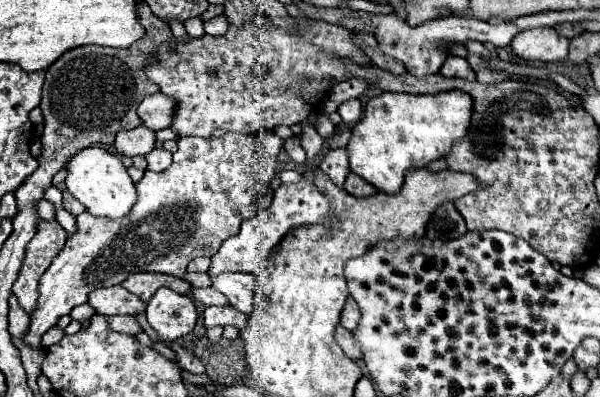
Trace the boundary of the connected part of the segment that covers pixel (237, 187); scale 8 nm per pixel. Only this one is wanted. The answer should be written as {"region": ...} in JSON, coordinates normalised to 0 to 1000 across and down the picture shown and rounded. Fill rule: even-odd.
{"region":[[[373,338],[367,348],[303,348],[290,383],[290,408],[273,433],[243,428],[240,448],[227,463],[230,504],[227,519],[203,549],[157,549],[137,534],[127,559],[127,584],[110,605],[103,635],[90,650],[83,675],[67,700],[63,776],[50,796],[50,826],[40,861],[70,877],[67,846],[93,821],[97,801],[117,791],[117,781],[147,756],[147,741],[160,725],[193,720],[210,705],[217,685],[270,685],[303,700],[317,655],[330,645],[357,645],[367,615],[400,579],[407,549],[430,534],[427,506],[460,443],[460,398],[430,393],[430,348],[407,338]]]}

